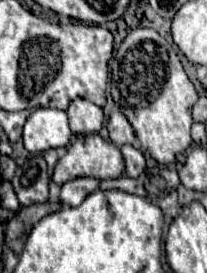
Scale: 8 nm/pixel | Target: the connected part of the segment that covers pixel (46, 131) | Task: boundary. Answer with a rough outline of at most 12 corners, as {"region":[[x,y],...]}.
{"region":[[35,109],[23,127],[33,155],[65,147],[67,113]]}

